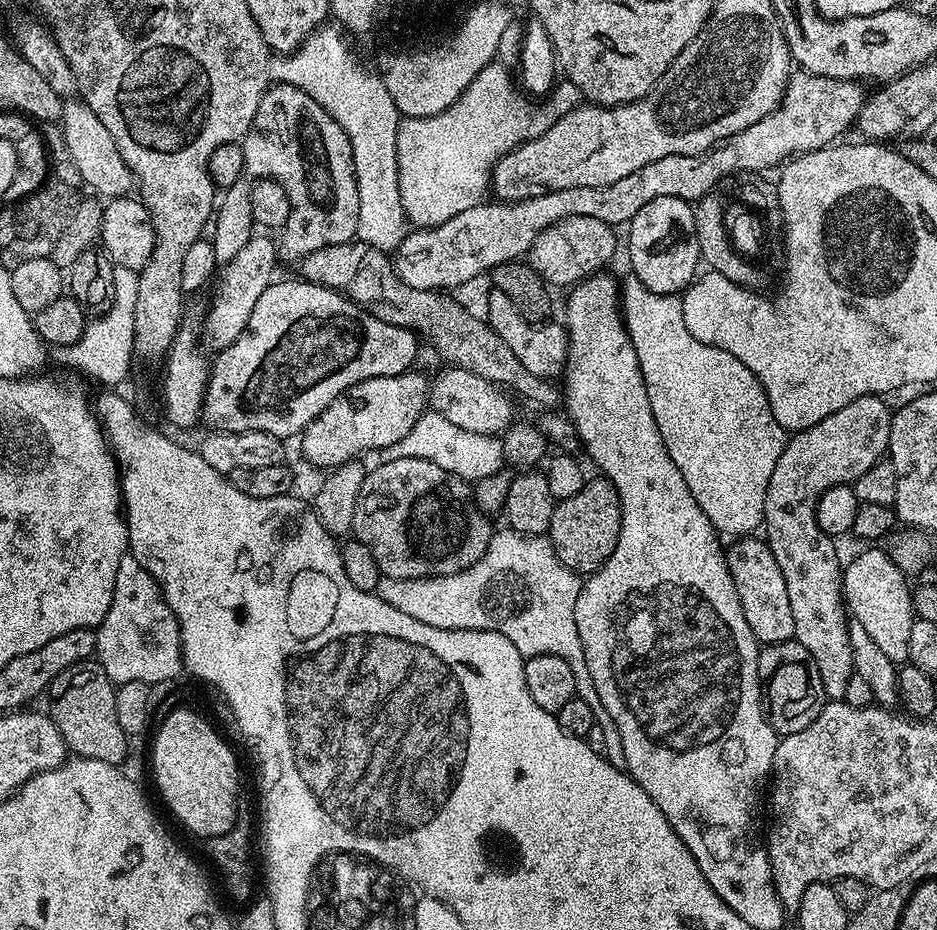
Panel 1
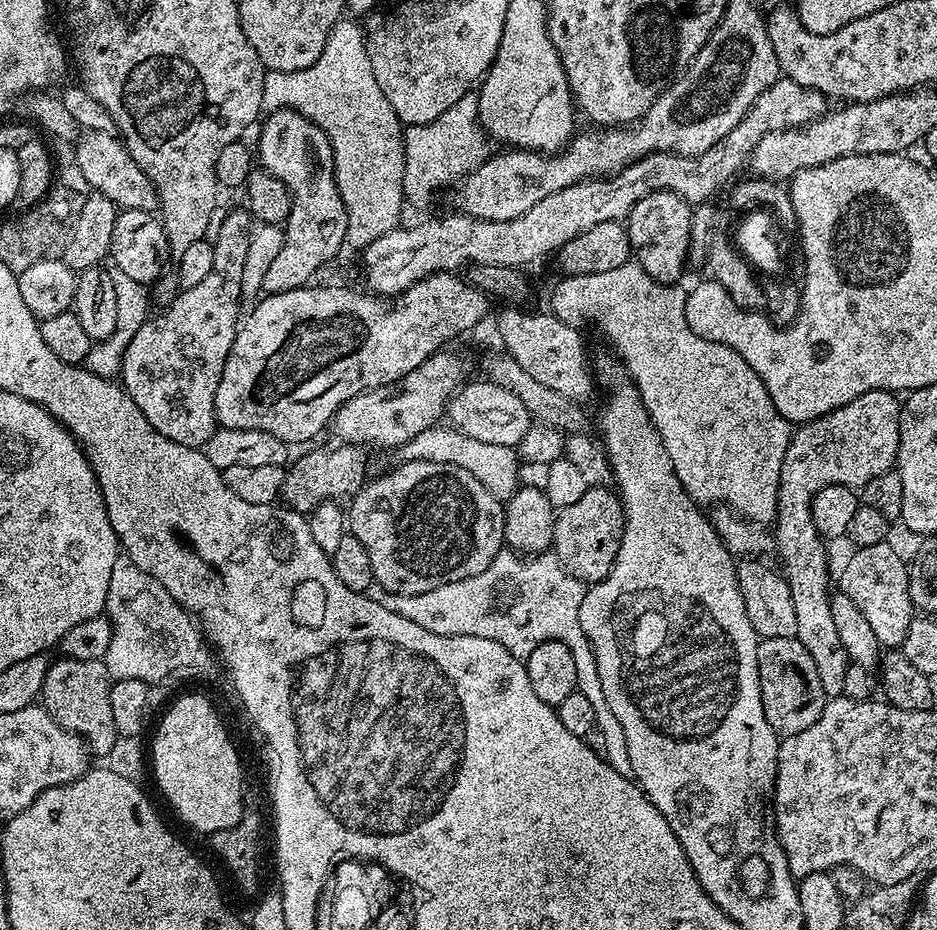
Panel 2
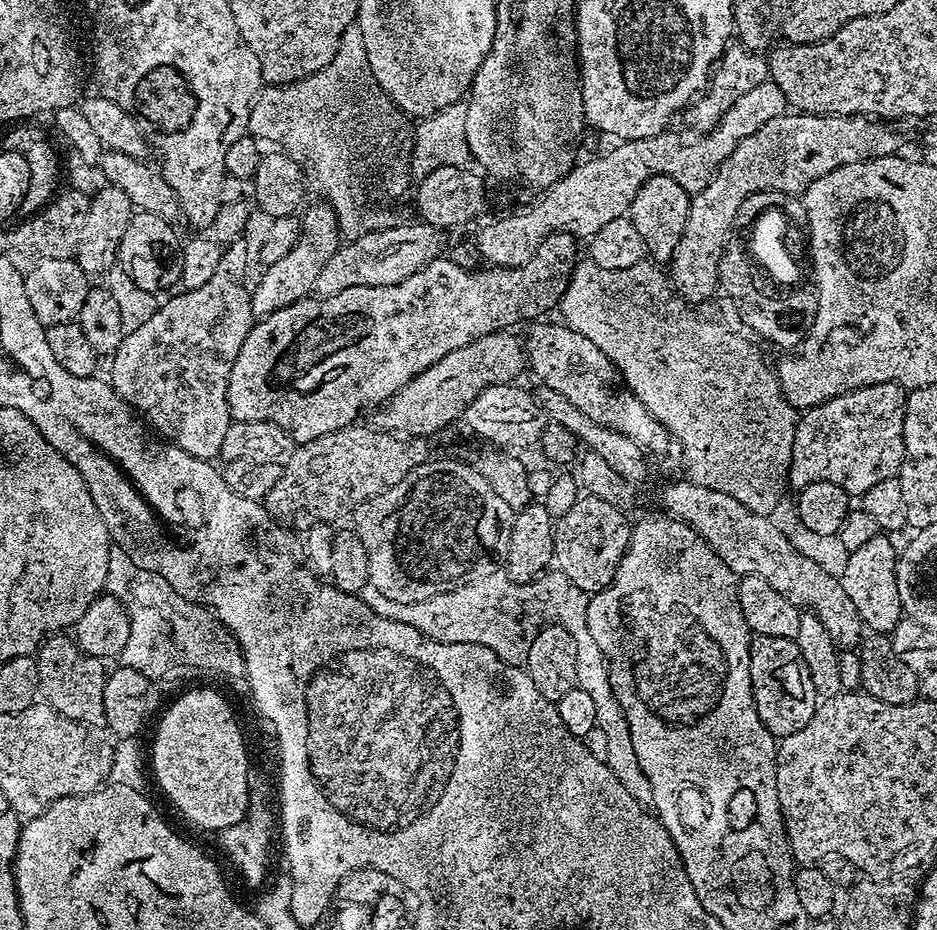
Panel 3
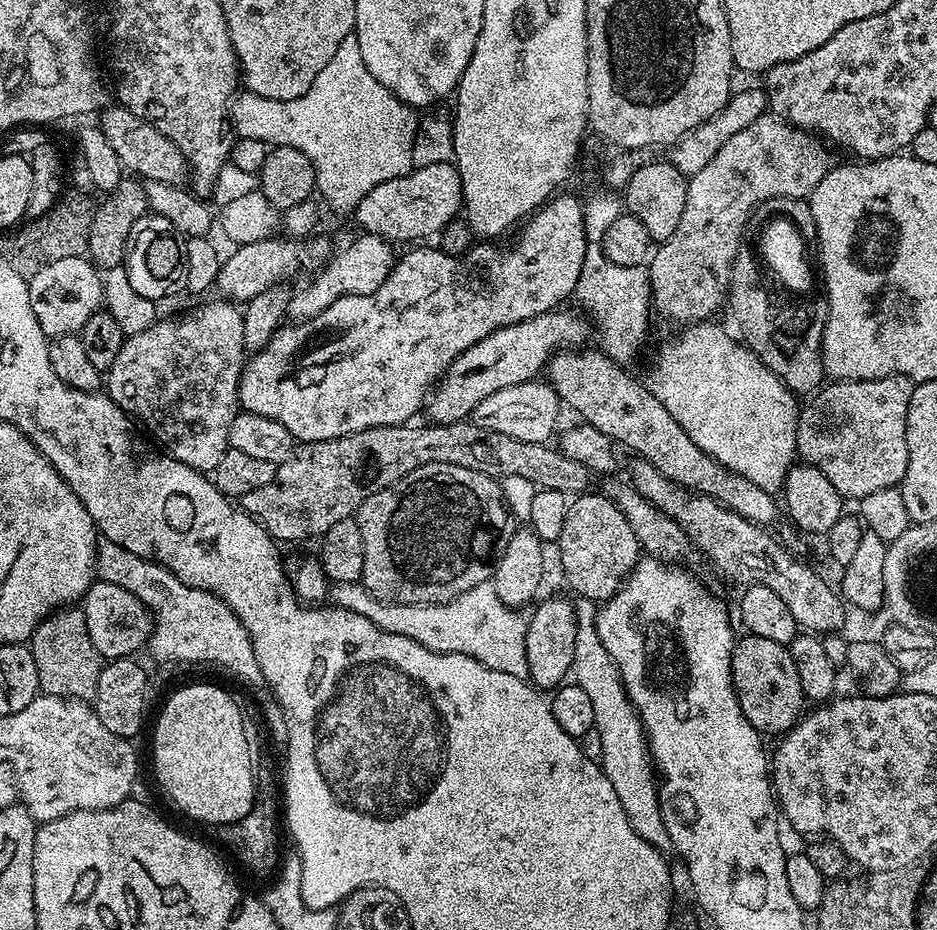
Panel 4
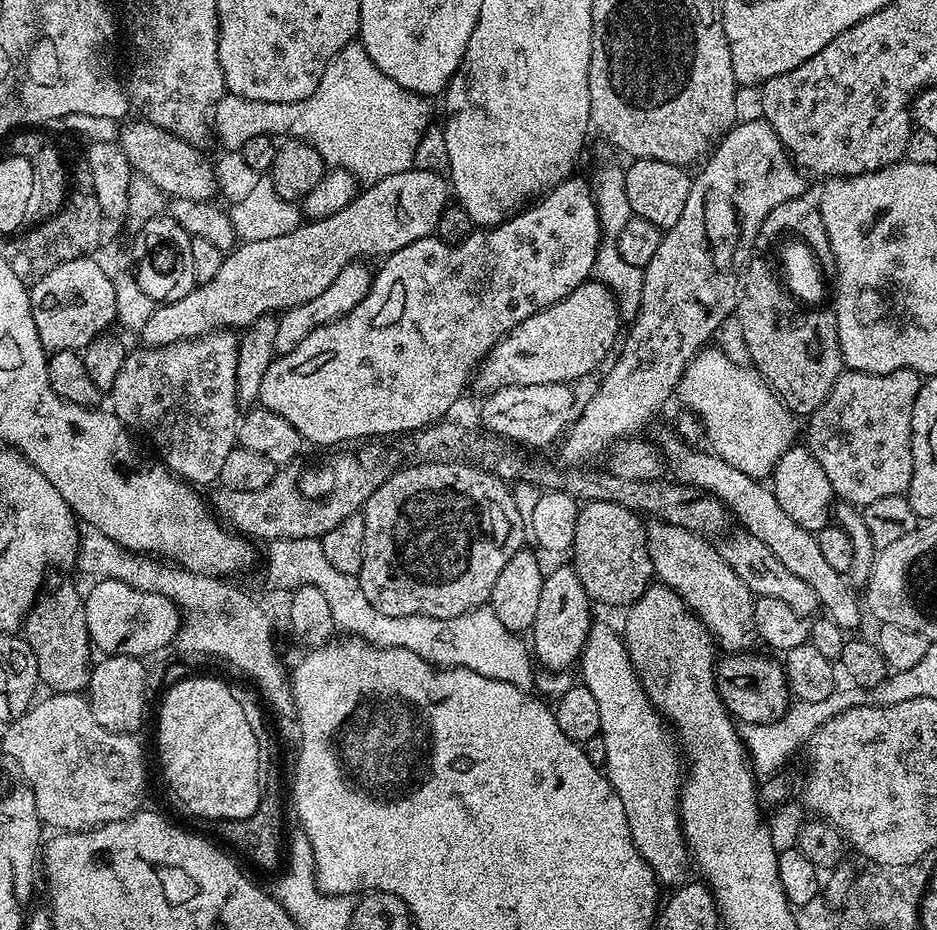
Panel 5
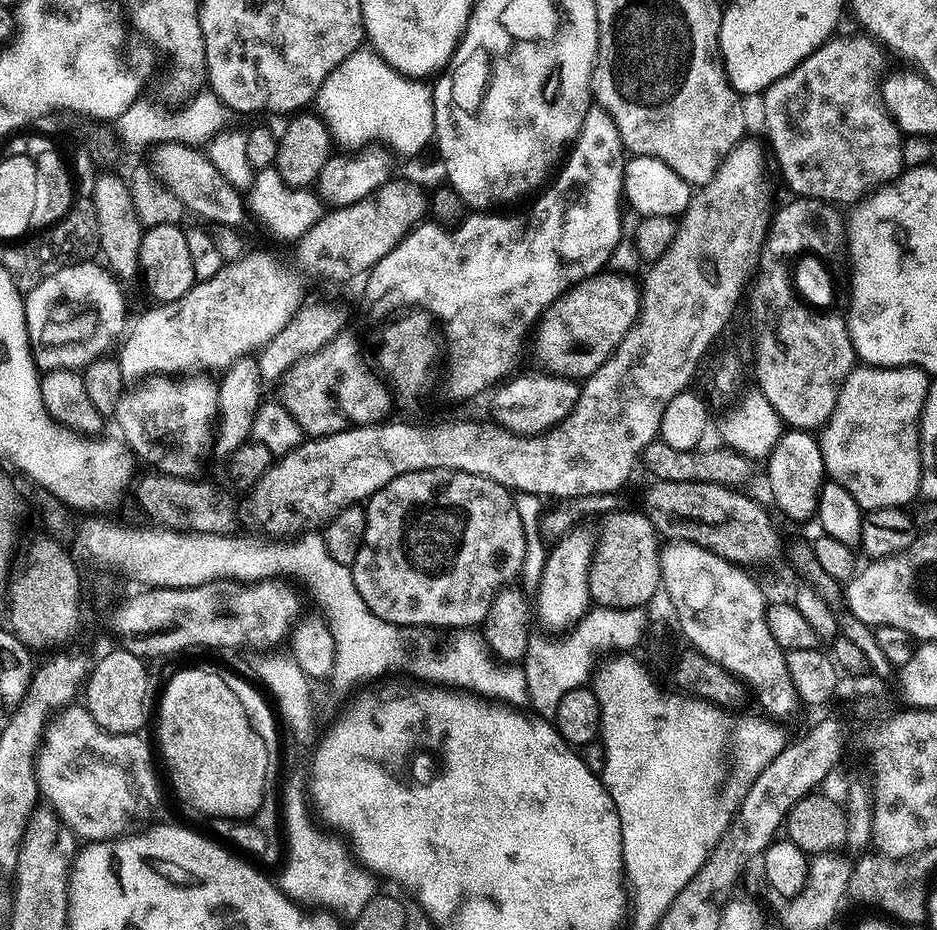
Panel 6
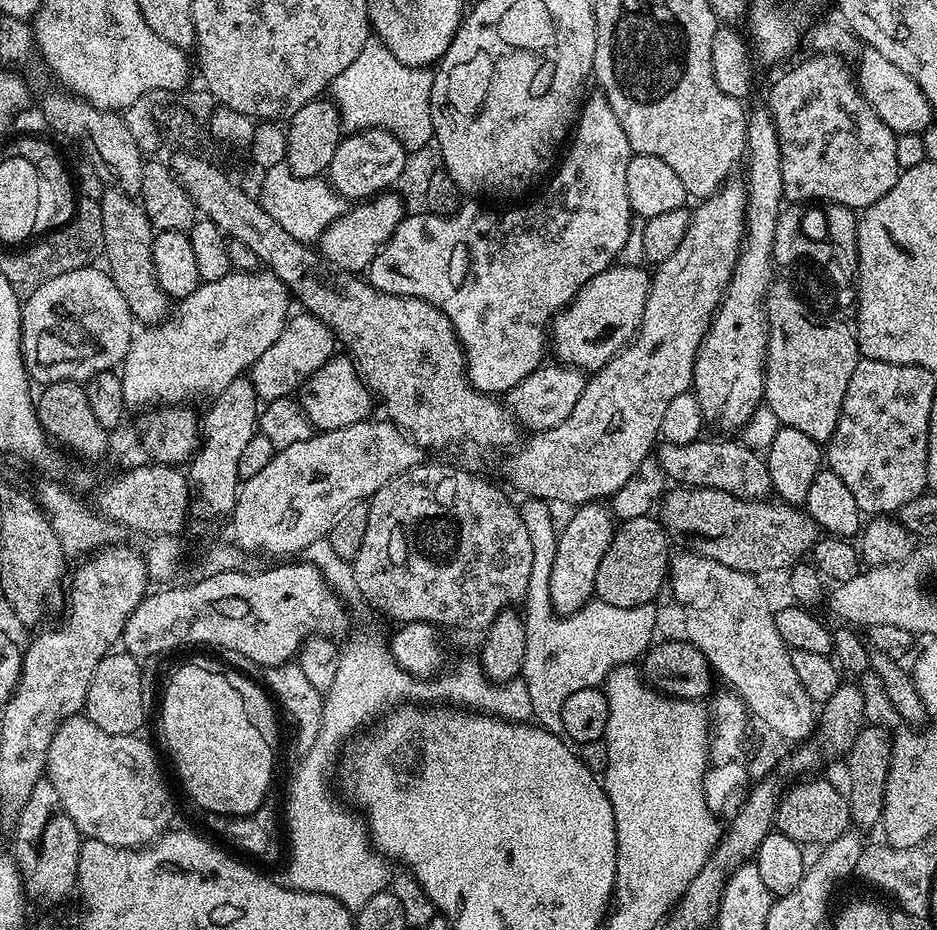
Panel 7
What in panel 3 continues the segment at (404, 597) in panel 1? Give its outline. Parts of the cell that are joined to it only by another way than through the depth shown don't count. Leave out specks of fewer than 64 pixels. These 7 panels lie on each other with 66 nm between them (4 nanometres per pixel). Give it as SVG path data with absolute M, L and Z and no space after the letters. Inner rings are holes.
M492 570L483 576L477 576L468 584L458 586L454 590L446 590L446 594L434 594L434 598L426 598L422 602L393 602L386 594L378 594L370 583L358 593L360 599L370 606L382 618L390 618L394 622L406 622L406 626L414 626L423 636L438 642L462 642L486 646L498 654L507 664L527 665L530 642L534 642L537 632L546 624L561 624L574 638L578 650L578 687L586 690L594 701L596 726L606 734L606 763L608 769L622 782L622 786L633 794L648 792L646 774L638 766L634 748L630 742L630 730L626 726L626 718L612 696L612 687L608 682L608 664L604 661L602 650L598 650L598 642L590 638L590 630L586 626L586 610L589 593L578 590L558 570L548 570L529 580L527 584L517 584L503 571Z

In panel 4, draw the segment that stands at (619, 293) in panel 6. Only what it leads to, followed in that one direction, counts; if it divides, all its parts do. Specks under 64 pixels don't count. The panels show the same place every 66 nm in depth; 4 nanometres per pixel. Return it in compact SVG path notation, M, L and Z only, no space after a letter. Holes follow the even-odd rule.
M564 311L543 312L540 316L494 330L494 334L482 338L482 342L474 342L474 346L463 352L431 389L426 400L426 412L428 410L432 415L431 423L459 424L467 421L478 402L490 398L490 394L498 394L498 390L506 390L506 386L535 381L539 377L536 375L539 372L541 375L548 361L561 350L587 345L584 343L588 340L589 325L585 317Z

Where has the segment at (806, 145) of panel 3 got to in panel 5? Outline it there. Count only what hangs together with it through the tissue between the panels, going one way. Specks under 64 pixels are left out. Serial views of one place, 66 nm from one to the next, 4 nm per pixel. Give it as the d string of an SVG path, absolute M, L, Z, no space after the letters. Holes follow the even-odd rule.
M763 118L743 120L733 124L719 144L711 149L710 155L703 161L704 169L695 173L690 194L686 194L682 218L678 218L678 222L674 222L674 226L661 235L658 251L643 268L640 308L631 321L632 329L628 337L627 332L623 337L615 353L616 361L614 356L607 365L608 373L601 378L596 393L585 402L581 412L579 409L559 445L559 459L565 465L591 465L592 455L599 444L611 445L617 440L635 437L639 433L636 431L646 427L652 415L671 396L673 399L684 367L711 341L708 339L723 326L724 319L727 316L729 319L735 313L738 293L742 287L742 269L753 255L751 240L755 241L759 237L766 214L770 214L778 202L790 202L790 198L798 198L809 191L804 181L805 173L796 167L768 121Z

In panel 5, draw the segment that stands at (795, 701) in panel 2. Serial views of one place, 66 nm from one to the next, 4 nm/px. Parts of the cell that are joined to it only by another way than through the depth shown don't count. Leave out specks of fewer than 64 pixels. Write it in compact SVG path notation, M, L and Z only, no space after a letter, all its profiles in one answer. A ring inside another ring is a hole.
M745 650L721 655L714 665L718 694L740 724L769 724L786 714L790 693L784 665L779 659L768 656L759 656L756 650Z

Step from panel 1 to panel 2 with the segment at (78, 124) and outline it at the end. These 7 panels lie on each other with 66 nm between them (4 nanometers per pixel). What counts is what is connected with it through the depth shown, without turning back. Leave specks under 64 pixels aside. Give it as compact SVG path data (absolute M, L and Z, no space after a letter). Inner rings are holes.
M88 130L75 141L75 145L78 166L86 182L90 182L93 192L106 194L106 198L110 198L110 202L114 202L120 210L129 208L153 213L159 207L156 188L150 178L146 178L138 162L130 158L128 147L119 135Z

